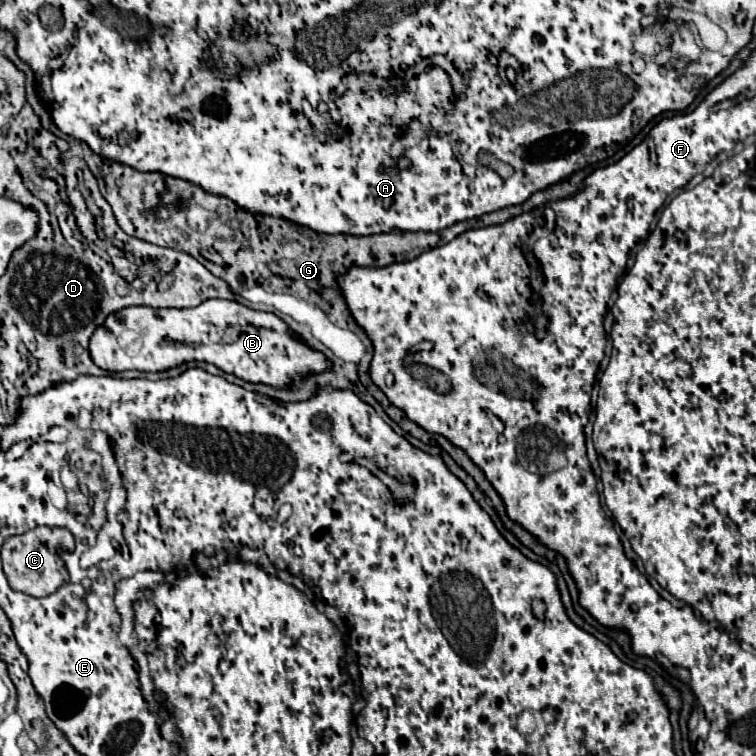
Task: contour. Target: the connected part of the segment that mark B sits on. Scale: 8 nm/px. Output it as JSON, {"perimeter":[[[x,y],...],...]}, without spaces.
{"perimeter":[[[208,299],[192,309],[124,307],[110,313],[104,325],[94,331],[88,351],[94,365],[110,373],[126,369],[154,373],[186,361],[208,361],[244,381],[266,383],[278,389],[286,387],[294,375],[326,371],[330,367],[322,353],[298,343],[290,327],[274,313],[254,311],[228,299]]]}

